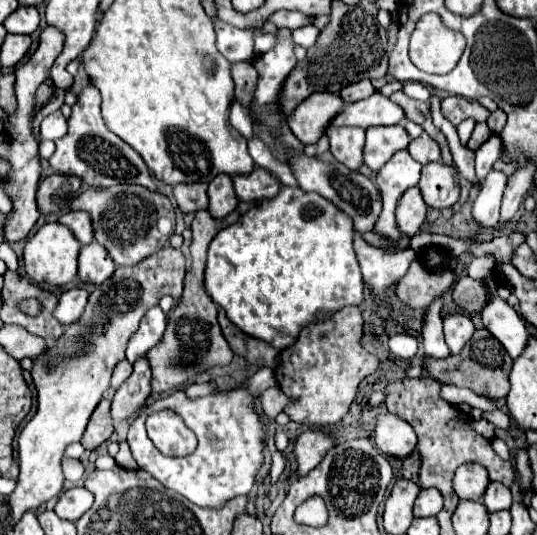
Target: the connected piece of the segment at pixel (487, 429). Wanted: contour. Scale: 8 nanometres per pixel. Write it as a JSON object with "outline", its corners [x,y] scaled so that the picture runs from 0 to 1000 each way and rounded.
{"outline":[[[905,783],[883,787],[879,798],[883,798],[883,806],[890,806],[894,813],[901,813],[905,821],[916,821],[916,817],[920,817],[920,802],[924,802],[924,798],[920,798],[912,787],[905,787]]]}

